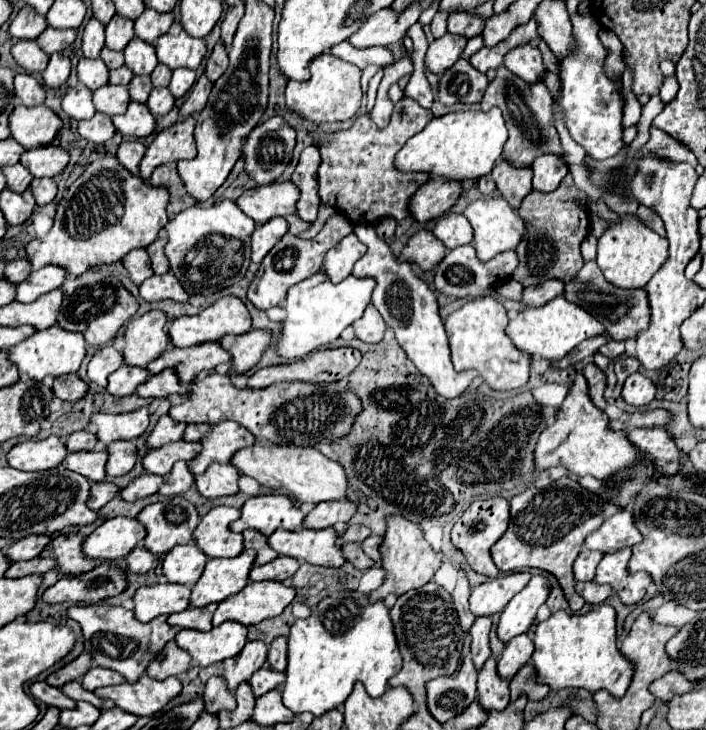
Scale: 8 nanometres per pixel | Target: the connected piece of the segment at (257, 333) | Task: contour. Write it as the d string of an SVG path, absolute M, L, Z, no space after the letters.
M253 329L245 335L225 335L219 339L221 347L231 353L231 365L235 373L247 373L261 359L271 341L269 331Z

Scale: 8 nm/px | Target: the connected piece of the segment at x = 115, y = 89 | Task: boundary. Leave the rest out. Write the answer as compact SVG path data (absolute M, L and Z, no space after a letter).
M103 85L99 87L97 91L93 91L93 103L95 103L95 109L99 113L105 113L105 115L119 115L123 111L127 111L127 105L129 105L129 91L125 85Z

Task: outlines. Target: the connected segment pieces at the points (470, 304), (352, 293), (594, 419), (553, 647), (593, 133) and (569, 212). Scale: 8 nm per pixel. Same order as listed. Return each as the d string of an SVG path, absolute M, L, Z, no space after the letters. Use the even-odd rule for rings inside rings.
M479 297L467 301L463 307L453 311L445 319L445 331L451 349L451 361L455 371L475 369L485 379L485 383L493 389L517 389L523 387L529 379L529 363L531 357L519 351L511 339L507 339L507 311L493 297Z
M315 273L313 277L293 285L287 291L283 303L287 317L283 321L283 331L277 337L275 345L277 355L295 361L319 347L327 347L329 343L333 343L345 327L349 327L353 321L357 321L363 315L365 307L371 301L373 287L375 287L373 279L355 279L353 275L349 275L337 285L331 285L323 273Z
M577 373L563 405L557 411L555 423L549 425L539 435L539 441L535 447L537 471L565 465L569 471L573 471L579 477L591 475L595 479L605 481L615 471L621 471L623 467L629 467L631 463L635 463L639 459L639 451L635 453L635 447L627 443L627 437L623 431L615 433L607 427L607 423L609 423L609 417L591 403L587 395L587 381L581 373Z
M601 605L599 609L593 609L589 613L565 613L557 611L547 621L539 623L535 629L535 653L531 657L531 663L537 671L537 683L545 683L551 689L587 689L589 693L597 693L599 689L609 691L613 697L623 697L627 691L627 683L631 683L631 665L623 655L619 655L619 649L615 645L615 609L611 605Z
M575 13L571 15L571 23L577 47L569 55L569 59L561 61L561 99L553 105L553 111L563 109L571 137L581 147L585 147L589 157L603 161L623 149L623 99L617 93L615 83L603 75L603 59L607 55L607 49L597 37L599 21L591 13Z
M570 172L556 190L553 193L531 191L523 199L517 211L519 217L527 223L527 233L523 235L521 243L515 249L519 257L519 265L515 267L511 277L519 281L523 287L539 285L549 279L559 279L567 283L567 279L573 279L575 271L583 265L579 245L589 233L589 213L579 205L579 199L583 197L583 193L580 193L581 190L574 184ZM565 193L572 195L565 195Z

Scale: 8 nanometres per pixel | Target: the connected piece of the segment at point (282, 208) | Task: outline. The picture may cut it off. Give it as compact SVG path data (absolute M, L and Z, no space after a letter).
M285 181L285 183L271 183L247 189L235 203L257 225L263 225L267 223L267 219L287 217L295 213L297 199L299 199L299 189L291 181Z

